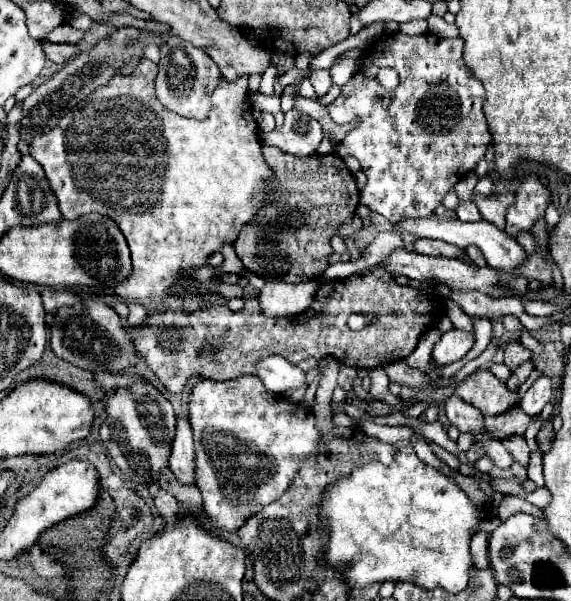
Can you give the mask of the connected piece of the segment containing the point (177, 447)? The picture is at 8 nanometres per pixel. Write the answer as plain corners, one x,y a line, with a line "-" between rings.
178,418
168,464
180,482
194,484
194,444
188,418

